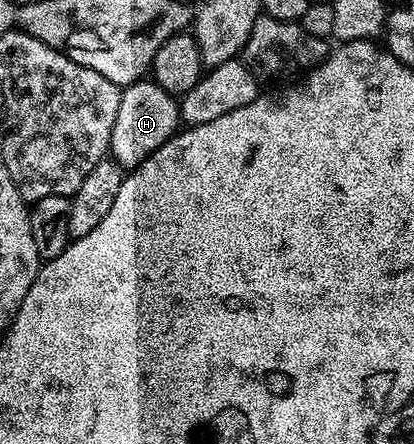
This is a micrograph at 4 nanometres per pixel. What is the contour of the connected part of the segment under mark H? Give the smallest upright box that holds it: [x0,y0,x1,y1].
[110,80,181,168]

